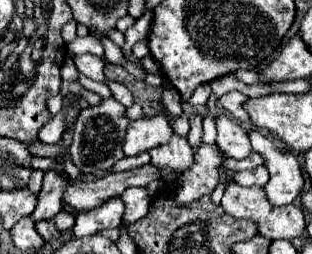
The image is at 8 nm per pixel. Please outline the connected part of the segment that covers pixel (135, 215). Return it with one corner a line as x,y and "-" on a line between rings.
131,187
123,195
129,195
129,211
125,211
123,215
125,223
135,223
147,215
147,209
151,203
147,187

